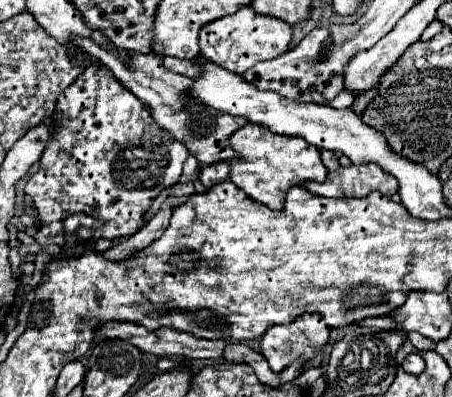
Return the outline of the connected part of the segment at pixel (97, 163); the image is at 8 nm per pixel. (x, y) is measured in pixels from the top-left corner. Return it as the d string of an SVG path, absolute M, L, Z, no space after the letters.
M97 62L89 64L83 74L79 74L79 78L67 90L63 90L63 94L59 94L53 124L53 138L47 142L41 154L41 170L37 170L25 186L25 194L33 198L39 214L41 226L35 234L35 240L41 246L57 244L63 248L63 218L75 212L91 214L103 222L99 230L79 230L77 236L81 242L97 242L99 238L115 240L121 236L127 238L143 228L143 220L151 210L151 202L181 178L183 162L187 160L187 148L181 142L175 142L175 138L171 138L171 134L167 134L163 128L159 128L151 118L151 112L127 88L123 88L119 80L115 80L111 70Z

